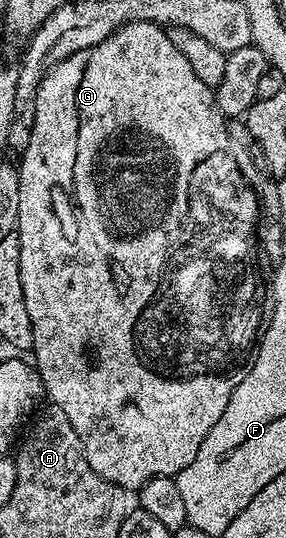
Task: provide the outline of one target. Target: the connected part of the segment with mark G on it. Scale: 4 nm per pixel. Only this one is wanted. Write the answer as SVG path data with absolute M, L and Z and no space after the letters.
M155 22L128 24L120 28L108 40L88 48L84 52L76 52L68 56L62 63L52 67L43 78L39 92L36 94L35 118L28 126L30 139L26 142L26 151L22 154L22 162L17 163L18 179L20 180L20 204L16 211L18 227L16 233L20 240L20 284L24 284L24 304L28 304L28 320L32 320L32 336L34 337L33 361L39 377L42 378L45 397L55 406L59 406L68 416L68 424L76 432L82 450L86 453L88 464L105 482L126 487L127 491L137 491L148 480L153 478L169 478L177 476L181 470L188 468L192 460L196 460L196 452L200 452L200 444L204 444L204 436L212 432L216 420L224 416L224 408L228 408L228 400L235 388L242 383L244 376L252 368L254 358L258 354L258 344L262 341L262 331L268 321L267 311L262 311L262 286L258 283L258 266L254 263L254 246L256 250L256 235L260 221L258 201L252 188L244 180L240 168L236 168L236 160L230 151L230 137L226 134L227 118L220 112L214 99L214 90L196 72L192 72L192 64L180 56L176 44L172 44L169 33Z

